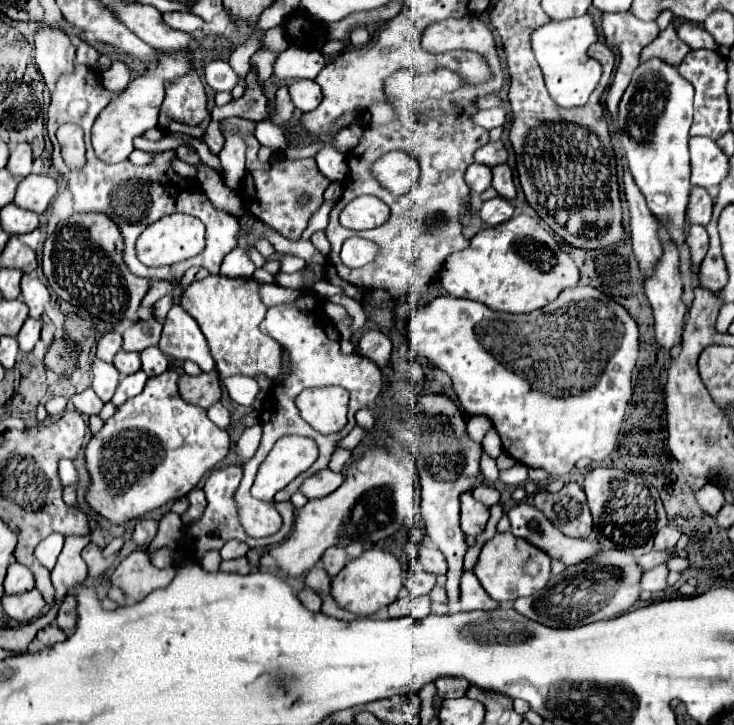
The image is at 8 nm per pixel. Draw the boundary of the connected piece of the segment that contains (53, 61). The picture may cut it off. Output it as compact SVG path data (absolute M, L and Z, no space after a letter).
M42 27L36 33L36 63L48 85L54 89L62 75L74 71L74 43L68 35L54 27Z

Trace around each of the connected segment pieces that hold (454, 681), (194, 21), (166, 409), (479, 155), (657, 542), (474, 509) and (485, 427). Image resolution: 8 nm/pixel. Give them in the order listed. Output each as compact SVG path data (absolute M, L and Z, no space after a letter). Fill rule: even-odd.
M440 677L438 681L434 681L436 689L438 689L438 697L442 699L450 699L450 697L464 697L470 683L466 679L458 679L458 677Z
M174 11L174 13L164 13L162 17L164 17L164 21L170 27L180 29L180 31L186 31L186 33L198 33L198 31L202 31L206 27L206 23L198 15L192 15L192 13Z
M172 369L162 375L150 377L144 391L120 405L86 447L86 467L92 477L86 501L94 511L102 513L112 523L126 523L130 519L146 515L156 507L162 507L168 501L186 497L198 485L198 481L228 453L228 433L224 429L218 429L218 425L214 425L206 417L206 409L186 403L180 397L178 387L174 385L174 379L178 379L178 373Z
M490 141L474 153L474 161L488 165L488 167L496 167L500 163L506 163L506 159L508 159L508 151L502 141Z
M664 527L656 533L654 539L654 549L666 549L666 547L674 547L680 539L680 531L674 527Z
M470 491L462 495L462 531L466 535L472 535L472 537L482 535L486 529L488 517L490 517L488 509L482 503L478 503Z
M472 415L468 419L468 435L478 443L484 439L484 435L490 431L490 427L492 427L492 423L486 415Z

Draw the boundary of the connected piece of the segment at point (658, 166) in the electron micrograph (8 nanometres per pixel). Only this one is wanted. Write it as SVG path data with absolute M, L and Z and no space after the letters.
M650 59L640 63L632 75L616 117L626 165L634 183L646 197L648 209L658 219L676 247L682 247L688 235L688 201L690 201L690 125L692 125L692 85L664 61Z

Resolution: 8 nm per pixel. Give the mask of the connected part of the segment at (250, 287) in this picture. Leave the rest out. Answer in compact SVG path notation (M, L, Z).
M208 275L194 281L181 297L181 306L192 315L202 329L220 381L232 375L258 377L266 375L268 383L274 385L282 375L282 347L260 331L260 323L266 315L266 305L260 299L260 283L254 279L226 279L222 275Z

